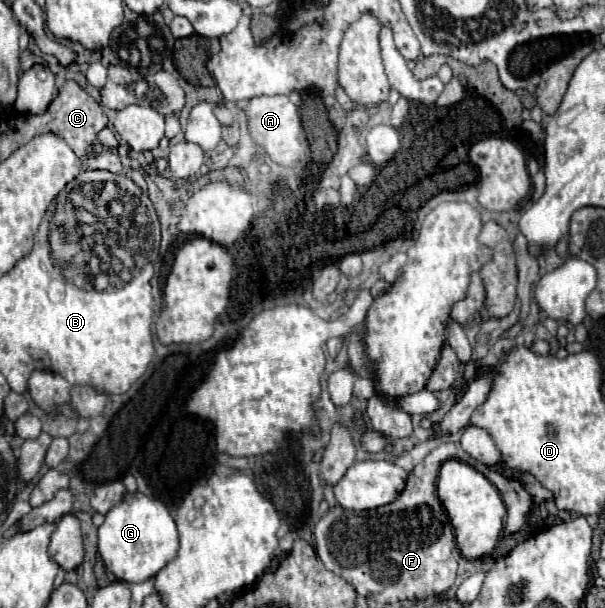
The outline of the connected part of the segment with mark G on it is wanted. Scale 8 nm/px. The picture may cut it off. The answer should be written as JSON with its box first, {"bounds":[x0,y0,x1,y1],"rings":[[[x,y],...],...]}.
{"bounds":[98,494,178,584],"rings":[[[126,494],[98,528],[98,552],[120,582],[136,584],[154,578],[178,552],[178,530],[166,504],[144,494]]]}

